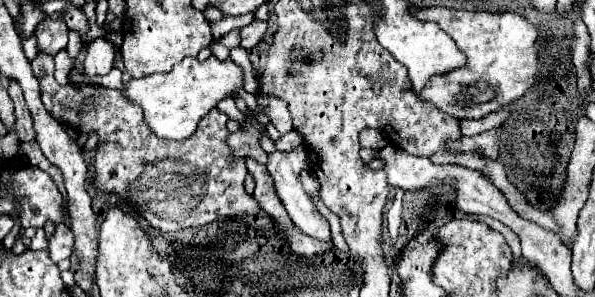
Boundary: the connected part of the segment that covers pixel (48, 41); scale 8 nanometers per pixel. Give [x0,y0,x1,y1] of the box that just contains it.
[35,18,67,54]

